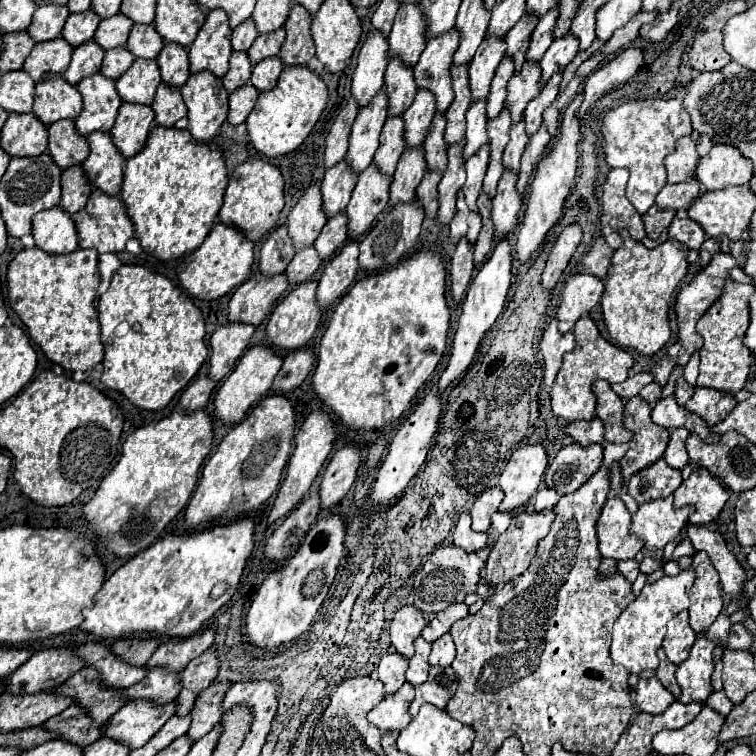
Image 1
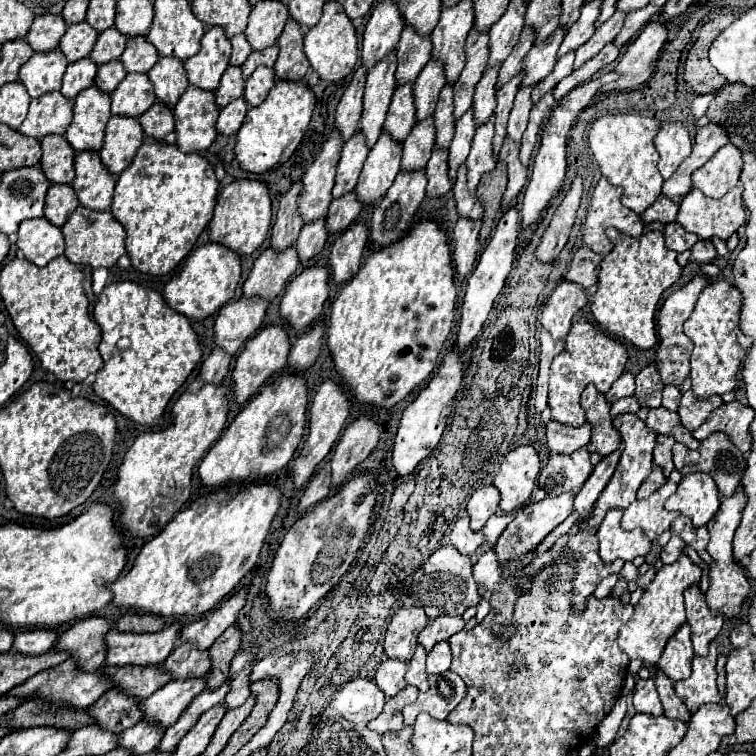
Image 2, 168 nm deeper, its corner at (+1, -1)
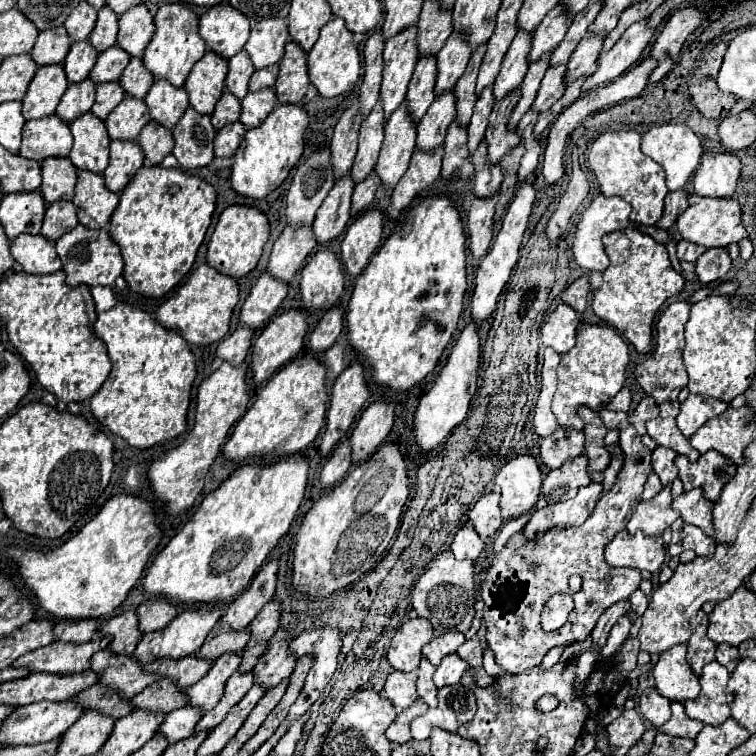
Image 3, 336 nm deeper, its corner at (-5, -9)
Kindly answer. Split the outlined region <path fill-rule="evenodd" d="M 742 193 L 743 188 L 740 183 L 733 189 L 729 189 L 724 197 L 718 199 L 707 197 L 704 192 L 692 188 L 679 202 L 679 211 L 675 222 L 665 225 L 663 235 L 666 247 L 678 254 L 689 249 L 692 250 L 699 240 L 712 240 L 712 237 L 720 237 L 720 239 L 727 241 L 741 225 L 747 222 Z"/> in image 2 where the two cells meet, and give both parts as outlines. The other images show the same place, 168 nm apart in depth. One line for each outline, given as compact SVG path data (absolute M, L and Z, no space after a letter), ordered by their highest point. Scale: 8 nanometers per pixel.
M737 184L733 189L729 189L724 197L714 199L707 197L699 189L692 188L690 192L679 202L679 211L675 222L684 227L687 233L696 235L699 240L712 240L712 237L720 237L727 241L741 225L747 222L747 212L742 200L743 188Z
M678 222L668 223L663 230L665 245L673 252L682 253L692 250L699 238L692 233L687 233Z

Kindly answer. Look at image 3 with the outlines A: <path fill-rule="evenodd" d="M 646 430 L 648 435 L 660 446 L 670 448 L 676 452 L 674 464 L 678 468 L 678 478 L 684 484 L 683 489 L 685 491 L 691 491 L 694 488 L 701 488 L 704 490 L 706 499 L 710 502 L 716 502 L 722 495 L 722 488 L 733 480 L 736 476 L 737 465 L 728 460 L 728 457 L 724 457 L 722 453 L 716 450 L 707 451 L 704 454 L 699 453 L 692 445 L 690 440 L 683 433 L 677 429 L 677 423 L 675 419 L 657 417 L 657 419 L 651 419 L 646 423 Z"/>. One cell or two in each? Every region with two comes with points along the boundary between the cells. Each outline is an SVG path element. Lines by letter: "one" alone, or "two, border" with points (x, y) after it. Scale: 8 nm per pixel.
A: two, border (677, 454), (681, 453), (689, 460), (695, 460), (701, 455)

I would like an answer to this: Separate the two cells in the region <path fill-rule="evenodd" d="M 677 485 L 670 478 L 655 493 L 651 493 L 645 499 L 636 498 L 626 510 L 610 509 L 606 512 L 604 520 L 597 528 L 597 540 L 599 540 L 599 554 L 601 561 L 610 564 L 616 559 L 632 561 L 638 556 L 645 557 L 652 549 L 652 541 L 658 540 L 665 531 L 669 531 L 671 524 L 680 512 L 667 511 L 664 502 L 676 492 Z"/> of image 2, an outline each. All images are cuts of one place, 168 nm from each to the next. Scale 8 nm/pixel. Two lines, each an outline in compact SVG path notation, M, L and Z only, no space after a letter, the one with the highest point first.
M670 478L655 493L645 499L636 498L635 501L623 510L621 526L626 531L639 528L650 537L652 541L658 540L665 531L669 531L671 524L680 512L667 511L664 502L676 492L677 485Z
M610 509L597 528L601 561L610 564L616 559L632 561L638 556L645 557L652 549L652 540L642 529L626 531L621 526L623 510Z

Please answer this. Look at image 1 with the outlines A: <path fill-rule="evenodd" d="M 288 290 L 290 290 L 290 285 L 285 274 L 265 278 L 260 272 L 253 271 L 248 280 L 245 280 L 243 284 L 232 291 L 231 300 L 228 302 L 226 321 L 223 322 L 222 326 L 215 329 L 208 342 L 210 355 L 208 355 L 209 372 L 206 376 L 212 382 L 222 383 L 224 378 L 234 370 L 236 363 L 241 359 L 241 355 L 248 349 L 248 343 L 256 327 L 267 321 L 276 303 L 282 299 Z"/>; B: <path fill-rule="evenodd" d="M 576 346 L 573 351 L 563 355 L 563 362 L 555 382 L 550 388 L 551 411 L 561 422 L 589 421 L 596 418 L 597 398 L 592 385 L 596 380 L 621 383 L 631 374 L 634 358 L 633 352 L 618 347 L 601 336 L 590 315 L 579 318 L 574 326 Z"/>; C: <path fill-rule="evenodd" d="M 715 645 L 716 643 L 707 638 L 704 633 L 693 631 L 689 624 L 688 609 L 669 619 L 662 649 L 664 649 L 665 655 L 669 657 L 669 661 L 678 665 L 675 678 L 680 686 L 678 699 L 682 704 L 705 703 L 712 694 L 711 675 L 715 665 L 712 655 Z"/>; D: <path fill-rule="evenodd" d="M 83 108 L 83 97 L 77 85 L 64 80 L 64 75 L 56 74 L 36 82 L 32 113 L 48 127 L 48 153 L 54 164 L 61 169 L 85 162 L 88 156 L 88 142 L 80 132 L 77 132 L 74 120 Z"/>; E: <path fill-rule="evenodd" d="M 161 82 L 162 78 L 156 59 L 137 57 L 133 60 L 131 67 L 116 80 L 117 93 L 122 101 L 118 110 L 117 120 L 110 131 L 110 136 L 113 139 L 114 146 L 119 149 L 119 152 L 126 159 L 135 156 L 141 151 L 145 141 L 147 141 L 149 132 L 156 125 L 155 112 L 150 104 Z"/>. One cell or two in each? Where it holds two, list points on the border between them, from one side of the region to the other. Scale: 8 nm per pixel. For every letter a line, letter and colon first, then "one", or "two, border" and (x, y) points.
A: two, border (225, 321), (247, 323), (255, 327)
B: one
C: two, border (696, 633), (688, 655), (677, 664)
D: two, border (73, 121), (70, 118), (64, 118), (47, 126)
E: two, border (122, 101), (126, 100), (128, 102), (149, 105)

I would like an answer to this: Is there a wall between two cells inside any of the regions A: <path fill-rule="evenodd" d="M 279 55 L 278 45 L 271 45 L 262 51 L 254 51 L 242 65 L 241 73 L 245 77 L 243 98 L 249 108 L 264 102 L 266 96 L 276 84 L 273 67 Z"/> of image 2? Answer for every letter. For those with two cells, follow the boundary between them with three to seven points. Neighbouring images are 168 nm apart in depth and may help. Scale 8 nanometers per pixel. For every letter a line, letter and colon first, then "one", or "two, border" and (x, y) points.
A: two, border (272, 68), (260, 65), (245, 78)

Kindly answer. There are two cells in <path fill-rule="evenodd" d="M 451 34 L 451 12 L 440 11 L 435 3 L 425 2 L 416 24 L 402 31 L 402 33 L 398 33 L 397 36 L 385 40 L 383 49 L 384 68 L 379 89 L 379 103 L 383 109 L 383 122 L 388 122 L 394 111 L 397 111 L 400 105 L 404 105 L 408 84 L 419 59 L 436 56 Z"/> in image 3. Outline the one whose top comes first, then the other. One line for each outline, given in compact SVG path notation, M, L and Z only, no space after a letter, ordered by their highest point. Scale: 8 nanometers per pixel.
M435 3L423 4L415 24L418 56L436 56L452 34L451 12L440 11Z
M414 24L409 29L402 31L402 33L398 33L397 36L385 40L383 49L384 68L379 89L379 103L383 109L383 122L388 122L394 111L397 111L400 105L404 105L409 81L420 59L418 56L417 40L415 40L416 34L417 28Z

